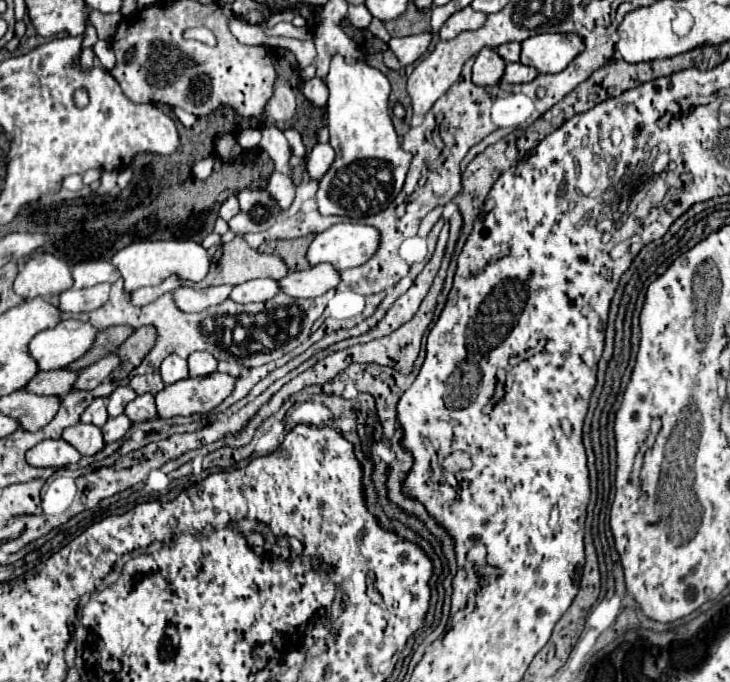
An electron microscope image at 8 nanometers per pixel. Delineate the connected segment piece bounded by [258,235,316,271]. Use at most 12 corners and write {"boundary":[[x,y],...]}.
{"boundary":[[316,235],[266,241],[258,251],[282,257],[290,271],[310,267],[306,251]]}

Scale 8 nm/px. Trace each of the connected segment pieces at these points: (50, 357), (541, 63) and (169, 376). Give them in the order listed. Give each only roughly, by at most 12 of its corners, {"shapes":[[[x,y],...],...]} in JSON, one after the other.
{"shapes":[[[68,319],[40,331],[30,355],[40,371],[80,359],[98,329]],[[574,33],[522,41],[524,65],[560,73],[582,53]],[[178,355],[162,361],[166,385],[188,379],[188,363]]]}

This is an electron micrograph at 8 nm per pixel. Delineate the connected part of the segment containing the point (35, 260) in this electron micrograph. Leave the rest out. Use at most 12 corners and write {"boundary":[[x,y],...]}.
{"boundary":[[50,253],[30,257],[14,281],[24,299],[60,295],[68,265]]}

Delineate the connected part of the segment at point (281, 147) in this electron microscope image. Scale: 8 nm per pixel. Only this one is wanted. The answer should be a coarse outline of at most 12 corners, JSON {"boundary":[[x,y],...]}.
{"boundary":[[264,127],[260,147],[276,171],[290,175],[290,145],[276,127]]}

